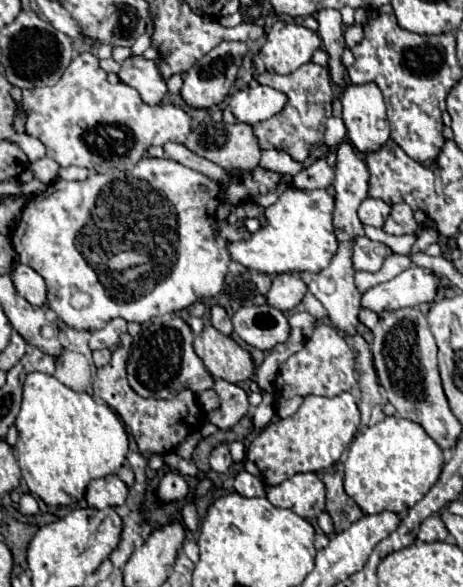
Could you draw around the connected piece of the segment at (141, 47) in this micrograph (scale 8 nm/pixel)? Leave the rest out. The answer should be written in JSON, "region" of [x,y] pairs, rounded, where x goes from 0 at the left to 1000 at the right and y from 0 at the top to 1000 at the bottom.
{"region":[[[328,34],[320,37],[315,55],[311,55],[311,58],[294,68],[294,75],[285,78],[285,92],[307,92],[324,75],[328,75]]]}

